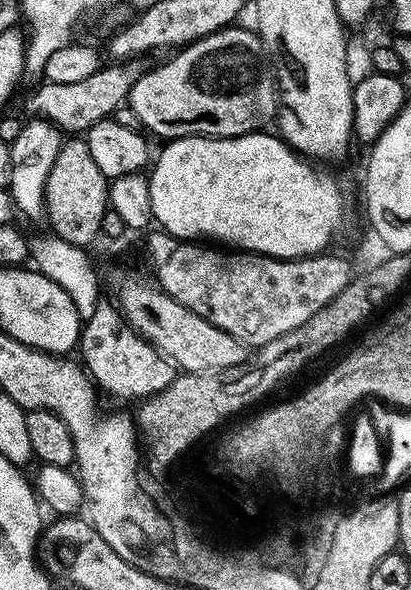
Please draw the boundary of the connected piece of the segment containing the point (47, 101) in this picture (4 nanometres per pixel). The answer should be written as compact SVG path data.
M138 58L115 61L110 64L112 67L100 66L89 77L68 84L43 81L36 91L28 93L23 107L28 111L28 116L47 119L63 133L86 133L90 127L97 125L97 121L114 116L116 109L127 103L127 95L141 74L139 63Z

